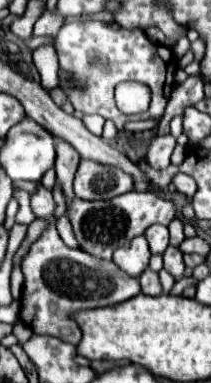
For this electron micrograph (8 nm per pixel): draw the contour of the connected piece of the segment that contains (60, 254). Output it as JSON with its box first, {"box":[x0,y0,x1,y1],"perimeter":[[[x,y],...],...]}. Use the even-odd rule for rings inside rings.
{"box":[19,186,141,344],"perimeter":[[[43,186],[37,194],[31,196],[31,208],[37,218],[47,220],[47,228],[43,234],[31,244],[27,256],[23,258],[23,294],[21,294],[21,312],[19,318],[33,328],[33,332],[49,334],[59,340],[79,344],[81,328],[71,318],[81,310],[93,310],[101,306],[113,306],[117,302],[125,302],[137,294],[141,294],[139,280],[121,272],[121,268],[113,260],[103,260],[91,256],[83,250],[75,250],[65,246],[61,240],[55,222],[55,200],[49,190]],[[51,304],[57,304],[57,310],[51,310]]]}

